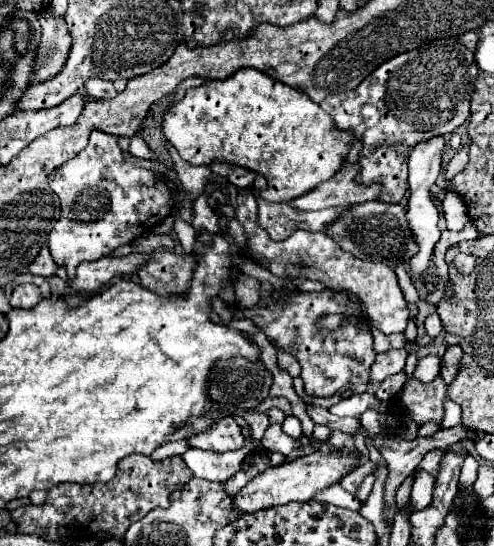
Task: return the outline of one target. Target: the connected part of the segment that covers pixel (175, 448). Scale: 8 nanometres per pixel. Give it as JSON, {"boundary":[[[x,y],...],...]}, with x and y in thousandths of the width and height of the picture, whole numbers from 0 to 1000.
{"boundary":[[[366,804],[366,808],[342,808],[326,822],[310,826],[306,837],[310,841],[334,841],[334,837],[346,837],[346,833],[370,833],[379,822],[383,822],[383,811],[374,804]]]}

